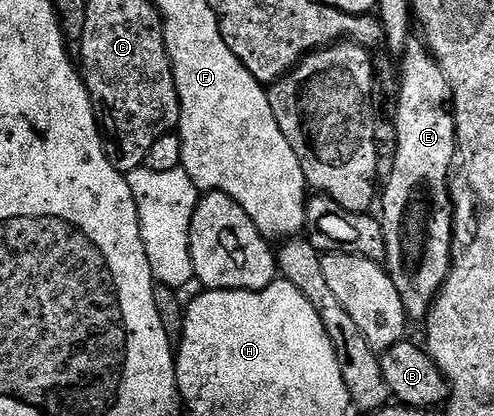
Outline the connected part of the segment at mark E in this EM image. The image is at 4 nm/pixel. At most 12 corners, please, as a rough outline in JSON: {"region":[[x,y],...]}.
{"region":[[422,40],[399,69],[385,268],[422,322],[451,270],[457,134]]}

